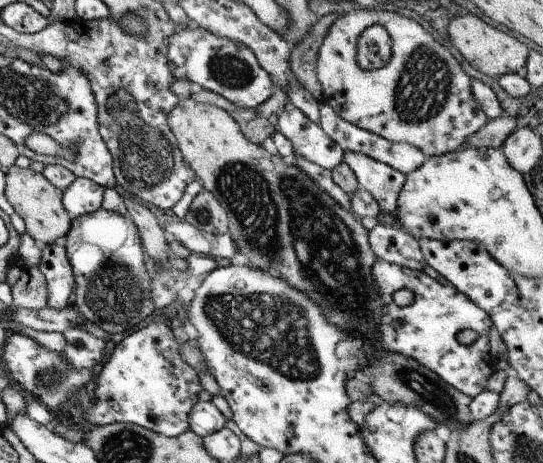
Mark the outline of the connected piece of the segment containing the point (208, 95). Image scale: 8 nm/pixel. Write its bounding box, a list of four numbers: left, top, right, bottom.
[191,88,288,145]

